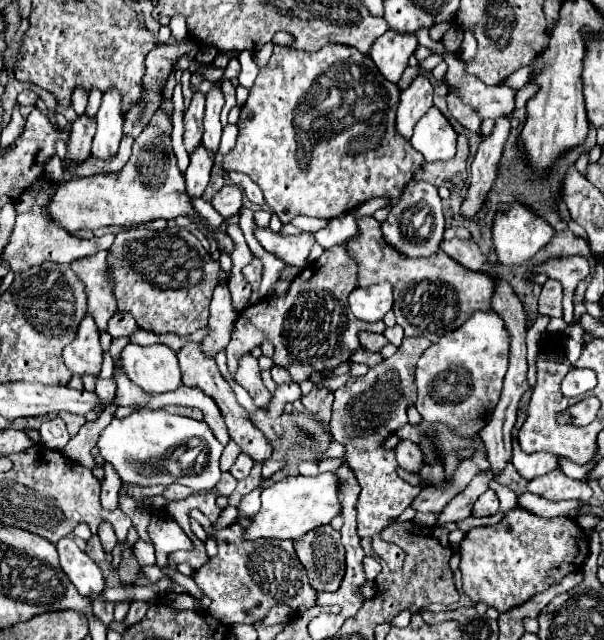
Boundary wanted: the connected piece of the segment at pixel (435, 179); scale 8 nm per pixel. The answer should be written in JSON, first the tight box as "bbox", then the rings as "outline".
{"bbox":[414,136,468,192],"outline":[[[458,136],[458,152],[452,160],[430,162],[420,172],[416,172],[414,178],[430,182],[432,186],[446,186],[452,192],[460,190],[466,180],[466,160],[468,160],[468,140],[466,136]]]}

